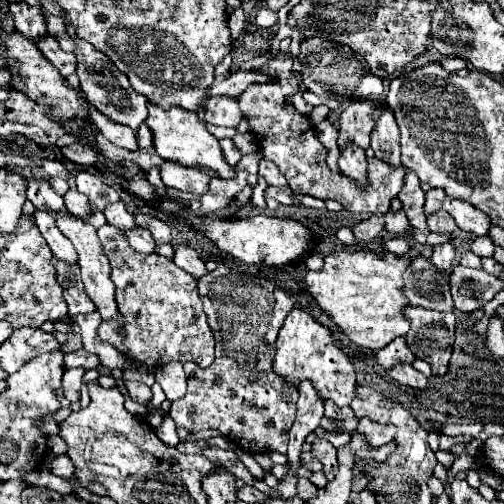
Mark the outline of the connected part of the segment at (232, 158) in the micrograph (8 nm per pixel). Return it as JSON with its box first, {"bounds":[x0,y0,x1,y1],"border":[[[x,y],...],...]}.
{"bounds":[221,139,241,165],"border":[[[221,139],[221,149],[223,149],[223,155],[225,155],[225,159],[227,159],[227,163],[229,165],[237,165],[239,163],[239,159],[241,159],[241,151],[239,151],[239,147],[233,143],[233,139]]]}

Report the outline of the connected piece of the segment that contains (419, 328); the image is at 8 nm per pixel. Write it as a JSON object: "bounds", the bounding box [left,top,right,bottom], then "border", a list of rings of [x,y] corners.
{"bounds":[403,305,455,375],"border":[[[407,305],[403,307],[403,317],[411,323],[409,333],[405,335],[407,347],[417,359],[431,365],[433,375],[445,375],[455,339],[455,313]]]}

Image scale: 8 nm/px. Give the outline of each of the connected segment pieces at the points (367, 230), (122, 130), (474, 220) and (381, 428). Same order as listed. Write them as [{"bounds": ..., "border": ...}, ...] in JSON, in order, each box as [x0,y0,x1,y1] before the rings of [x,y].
[{"bounds":[353,215,383,241],"border":[[[371,215],[367,221],[361,221],[353,227],[353,235],[359,241],[373,241],[383,229],[383,215]]]},{"bounds":[91,107,137,151],"border":[[[91,107],[91,119],[95,123],[95,127],[117,147],[129,149],[129,151],[137,151],[137,139],[135,133],[129,127],[119,127],[119,123],[111,123],[109,119],[103,119],[103,115],[99,115],[99,111],[95,111],[95,107]]]},{"bounds":[443,197,491,235],"border":[[[445,197],[443,209],[455,219],[457,227],[463,229],[463,231],[467,231],[467,233],[487,235],[487,231],[489,231],[489,227],[491,227],[491,225],[487,223],[487,217],[485,217],[479,209],[471,207],[469,203],[463,203],[463,201],[459,201],[459,199],[449,199],[449,197]]]},{"bounds":[353,417,395,447],"border":[[[363,417],[359,419],[357,427],[353,433],[359,433],[365,437],[365,441],[371,445],[371,447],[381,447],[385,443],[391,443],[393,435],[395,435],[395,429],[393,427],[387,427],[387,425],[379,425],[379,423],[373,423],[371,419]]]}]

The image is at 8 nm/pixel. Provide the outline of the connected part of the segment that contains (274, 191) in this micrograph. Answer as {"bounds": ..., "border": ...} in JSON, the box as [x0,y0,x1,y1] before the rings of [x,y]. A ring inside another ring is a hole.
{"bounds":[265,187,301,205],"border":[[[267,187],[267,191],[265,191],[267,195],[271,195],[271,197],[275,197],[281,205],[301,205],[299,201],[295,201],[291,195],[293,195],[293,191],[289,189],[289,187]]]}

